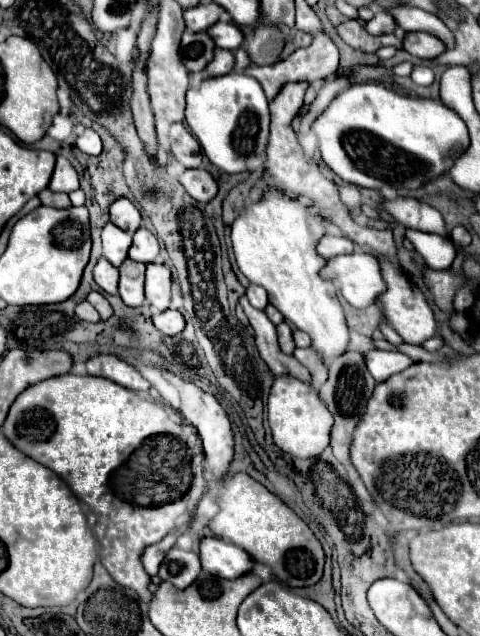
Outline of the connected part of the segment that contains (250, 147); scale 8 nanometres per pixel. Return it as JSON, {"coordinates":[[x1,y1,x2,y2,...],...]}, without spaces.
{"coordinates":[[229,72,225,76,205,78,197,88,189,88,185,122,209,162,227,174,251,170,253,160,265,152,269,140,267,98,261,84,247,74]]}

